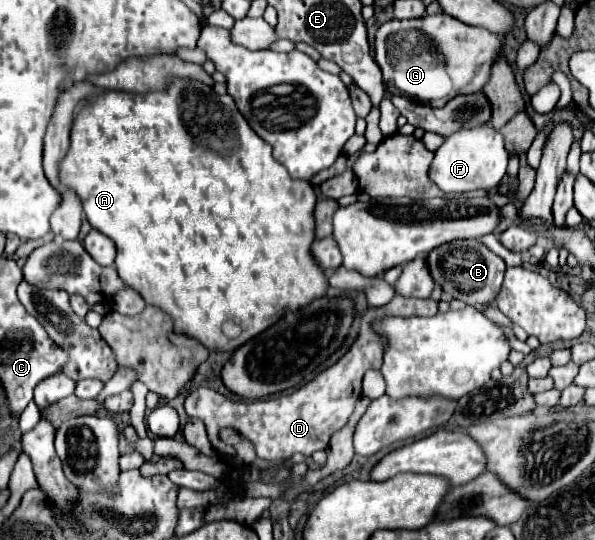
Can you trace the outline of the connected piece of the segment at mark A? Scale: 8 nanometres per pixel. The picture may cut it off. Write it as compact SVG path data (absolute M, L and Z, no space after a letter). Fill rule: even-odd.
M174 77L162 91L148 91L148 93L104 91L102 95L96 97L96 101L82 107L80 113L76 115L70 131L70 149L58 165L58 175L62 187L68 187L78 195L90 225L100 233L108 235L116 243L116 251L118 251L116 269L120 279L128 287L136 289L146 299L148 305L162 307L168 315L172 315L174 323L178 323L176 329L178 333L198 339L208 349L222 349L222 351L236 349L238 345L258 335L262 329L270 327L270 323L274 323L274 319L278 319L282 311L300 307L302 303L308 303L318 295L324 295L328 289L324 271L314 263L314 259L310 259L310 243L314 241L312 211L316 205L314 187L308 181L292 179L288 171L272 157L272 147L250 129L246 119L240 115L234 99L228 93L218 95L210 85L202 81ZM228 319L240 325L242 329L240 337L228 339L222 333L222 323L226 323Z

